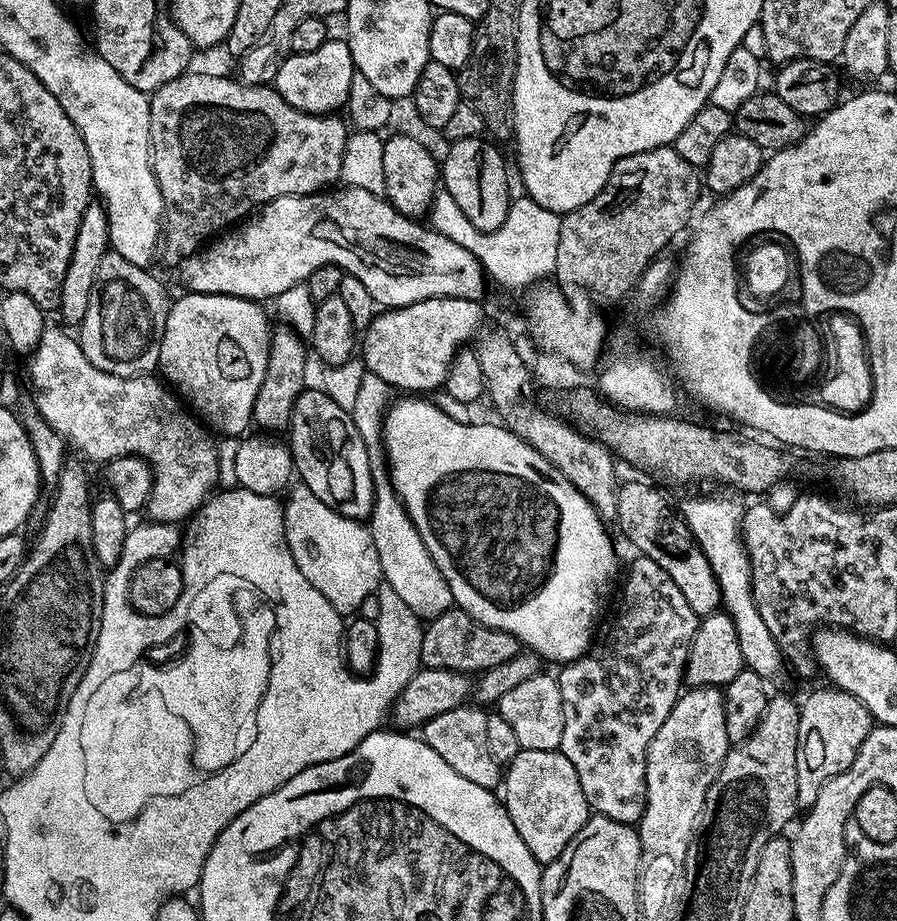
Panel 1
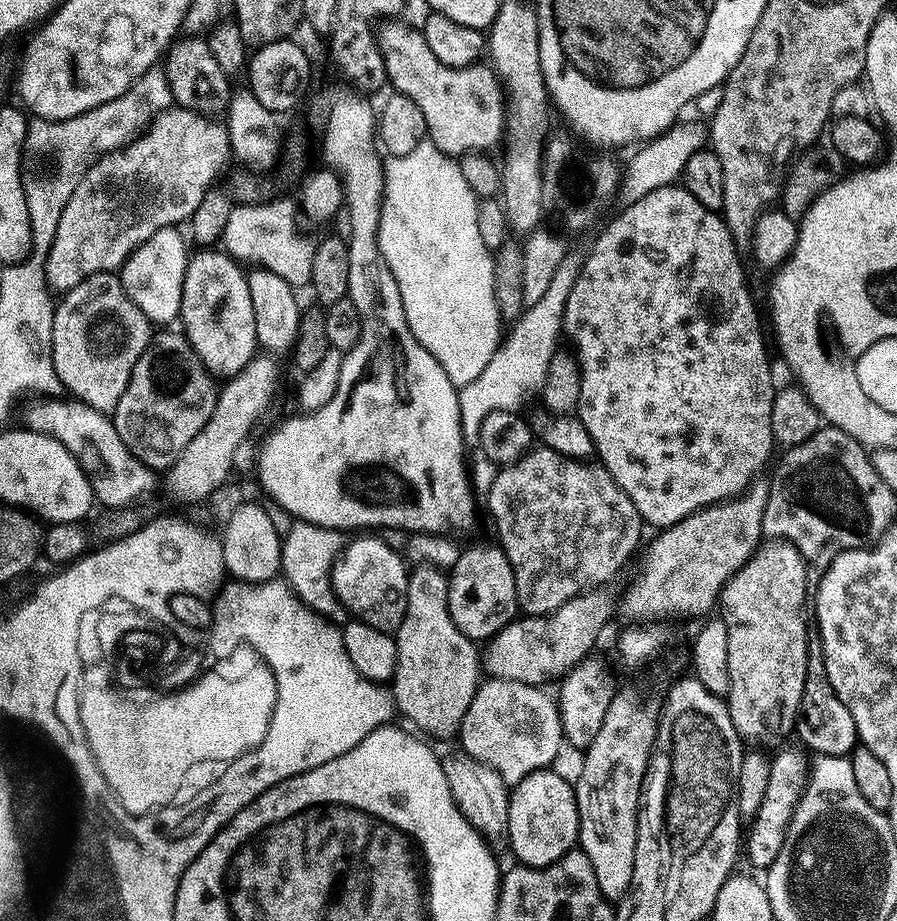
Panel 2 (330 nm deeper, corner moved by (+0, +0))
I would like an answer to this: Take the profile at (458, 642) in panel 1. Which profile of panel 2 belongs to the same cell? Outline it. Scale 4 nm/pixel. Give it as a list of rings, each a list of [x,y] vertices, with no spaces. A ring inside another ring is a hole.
[[[499,543],[472,544],[469,548],[465,547],[458,560],[451,566],[447,578],[450,616],[454,618],[454,624],[458,626],[458,630],[462,630],[462,634],[466,634],[472,640],[487,642],[497,636],[507,624],[511,624],[513,620],[517,619],[518,605],[514,570]]]

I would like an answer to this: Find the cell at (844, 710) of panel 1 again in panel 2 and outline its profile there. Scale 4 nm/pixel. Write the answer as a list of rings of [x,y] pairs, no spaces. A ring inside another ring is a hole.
[[[799,747],[796,748],[784,748],[780,753],[772,756],[770,782],[766,786],[762,806],[758,806],[758,814],[751,817],[752,829],[749,832],[747,829],[746,839],[742,844],[746,856],[748,852],[749,862],[760,870],[767,870],[774,862],[774,858],[778,858],[778,850],[782,850],[782,842],[786,838],[788,824],[792,821],[800,795],[804,793],[804,786],[810,771],[810,760]]]

